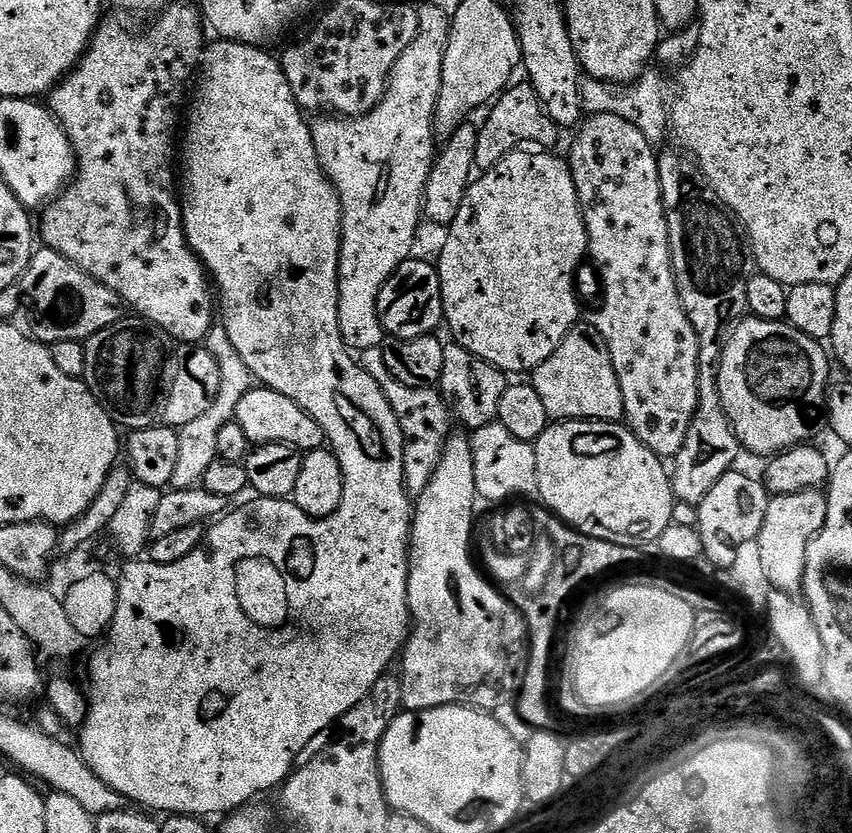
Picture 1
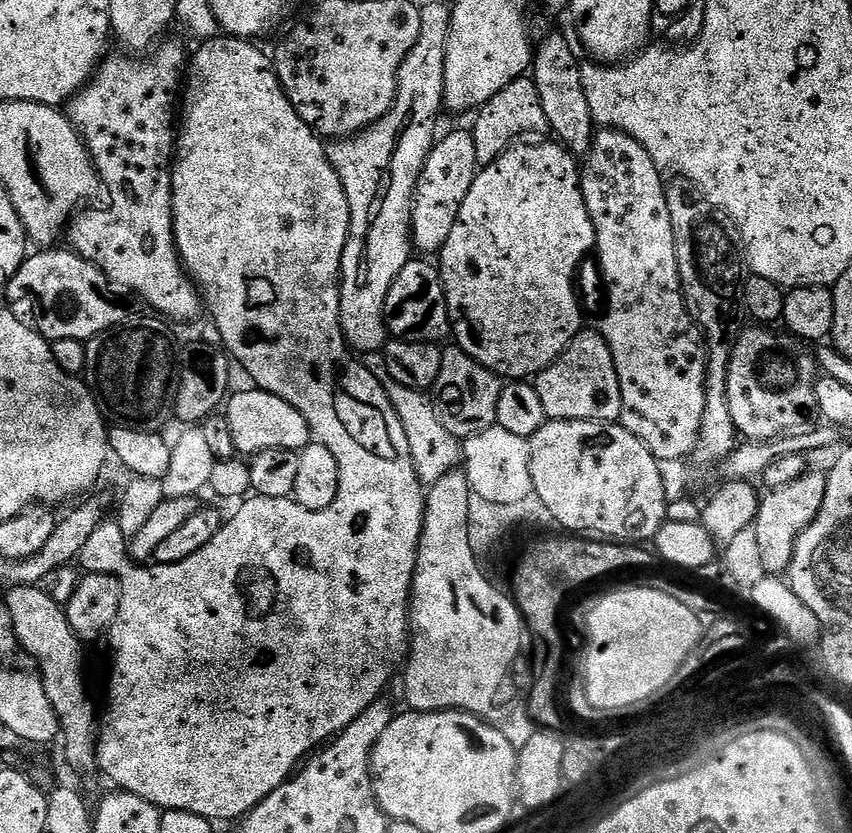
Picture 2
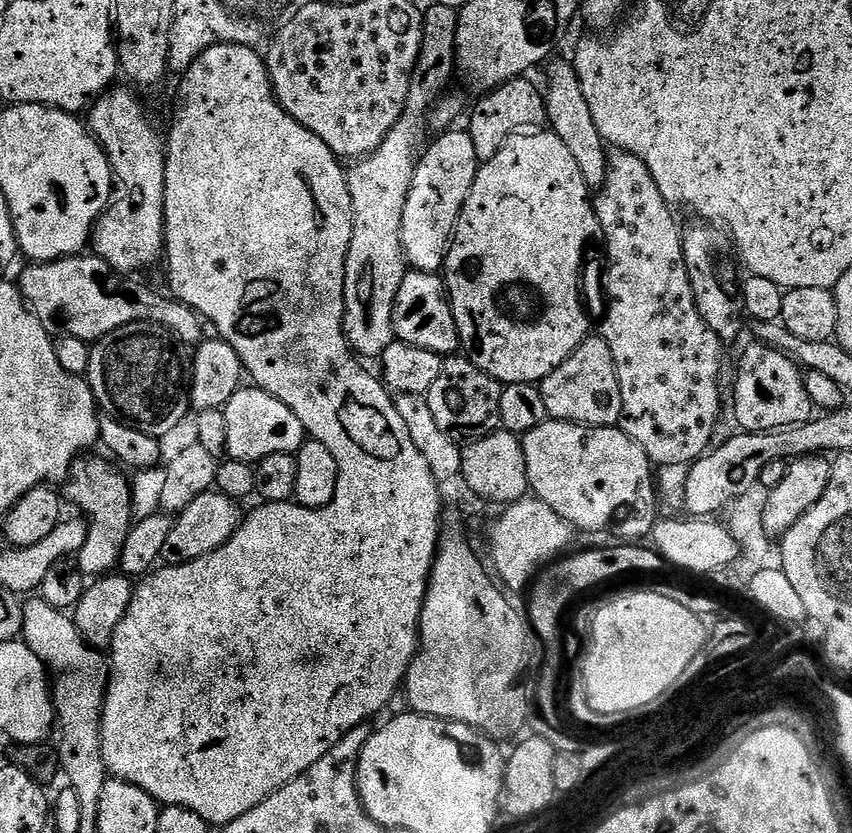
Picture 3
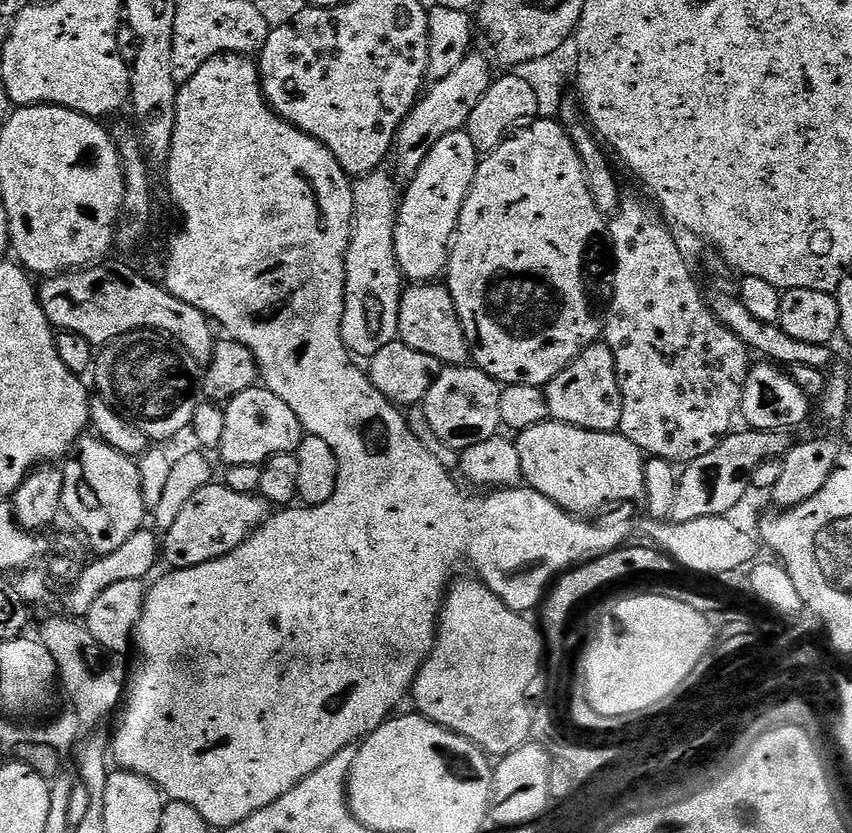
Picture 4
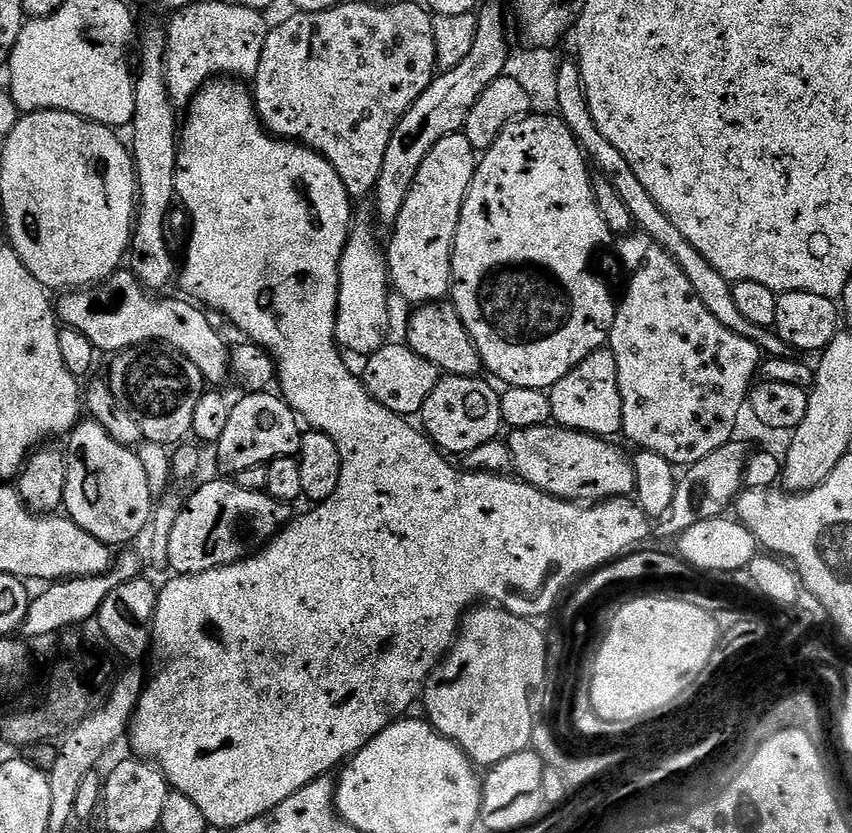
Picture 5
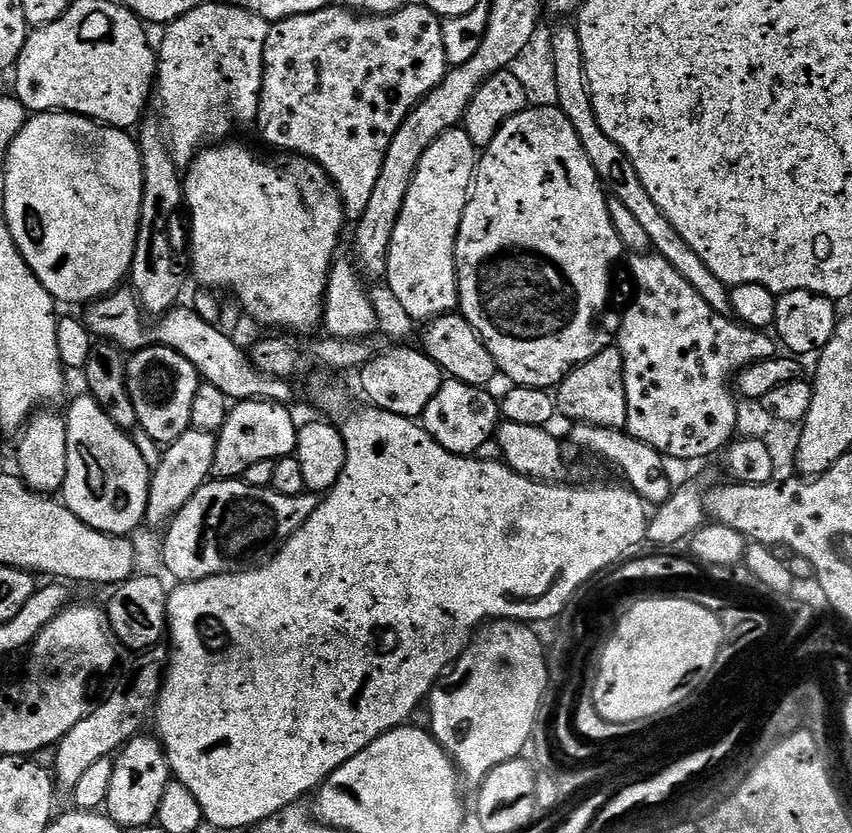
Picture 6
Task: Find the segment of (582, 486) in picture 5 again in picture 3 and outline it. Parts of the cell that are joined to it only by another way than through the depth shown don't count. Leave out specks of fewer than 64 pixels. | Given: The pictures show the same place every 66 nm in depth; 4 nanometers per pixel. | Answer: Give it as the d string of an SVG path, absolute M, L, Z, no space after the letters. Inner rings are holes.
M547 419L534 430L523 433L526 454L526 474L531 495L541 500L554 514L558 514L573 529L600 532L620 511L628 512L620 524L625 541L640 542L651 533L658 521L656 514L656 480L652 477L652 459L619 426L589 428L587 424L572 424L569 420Z

